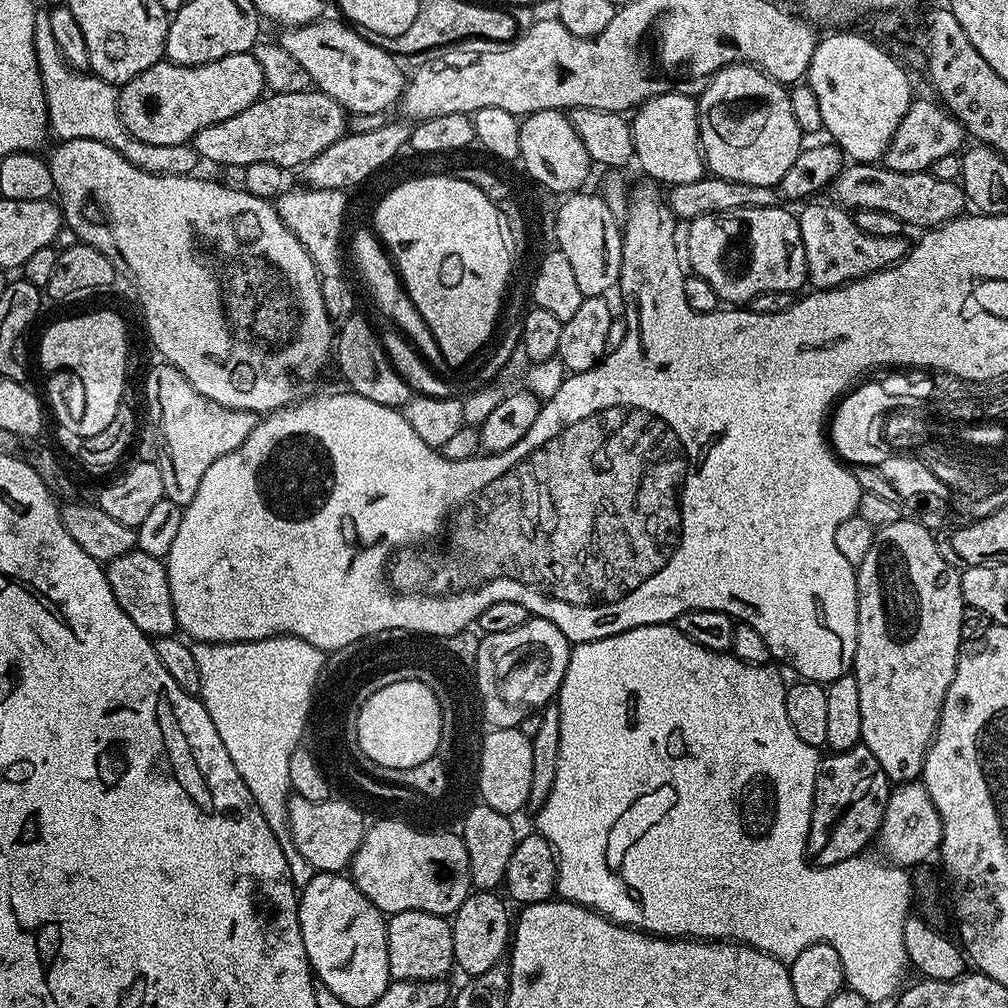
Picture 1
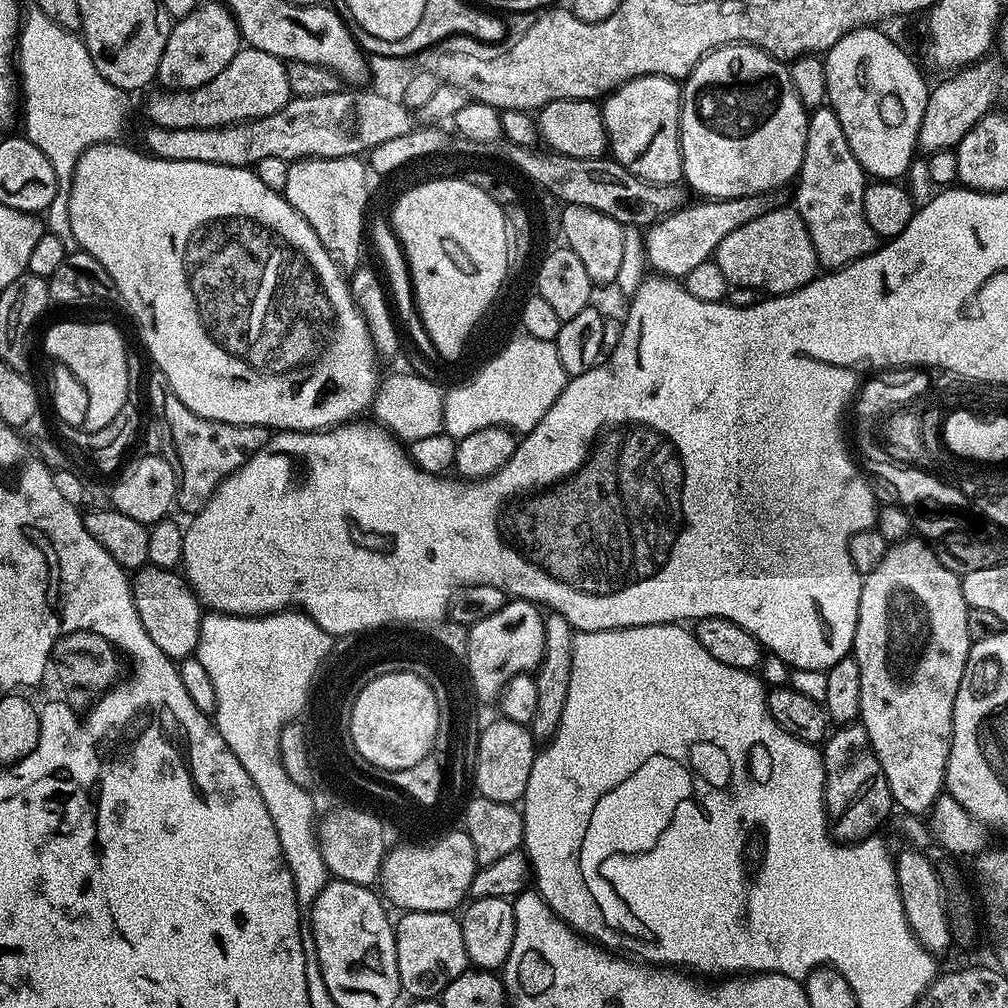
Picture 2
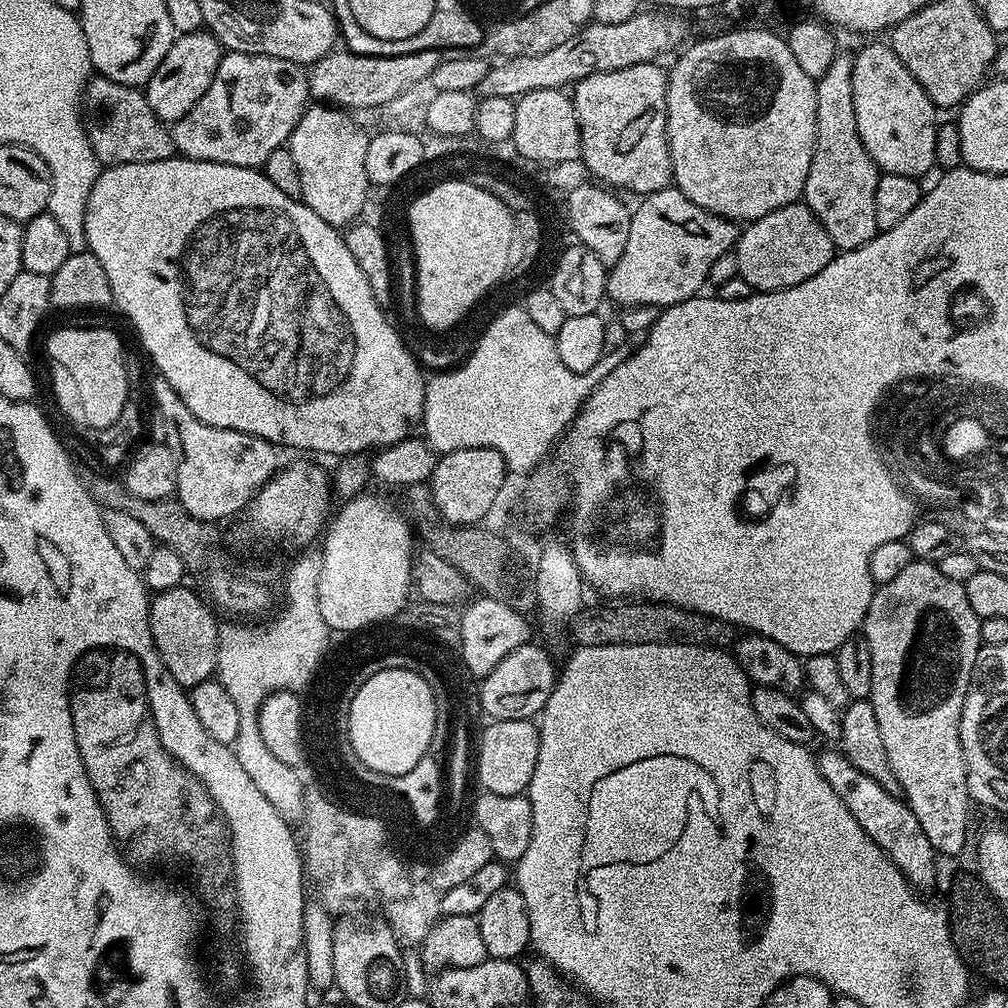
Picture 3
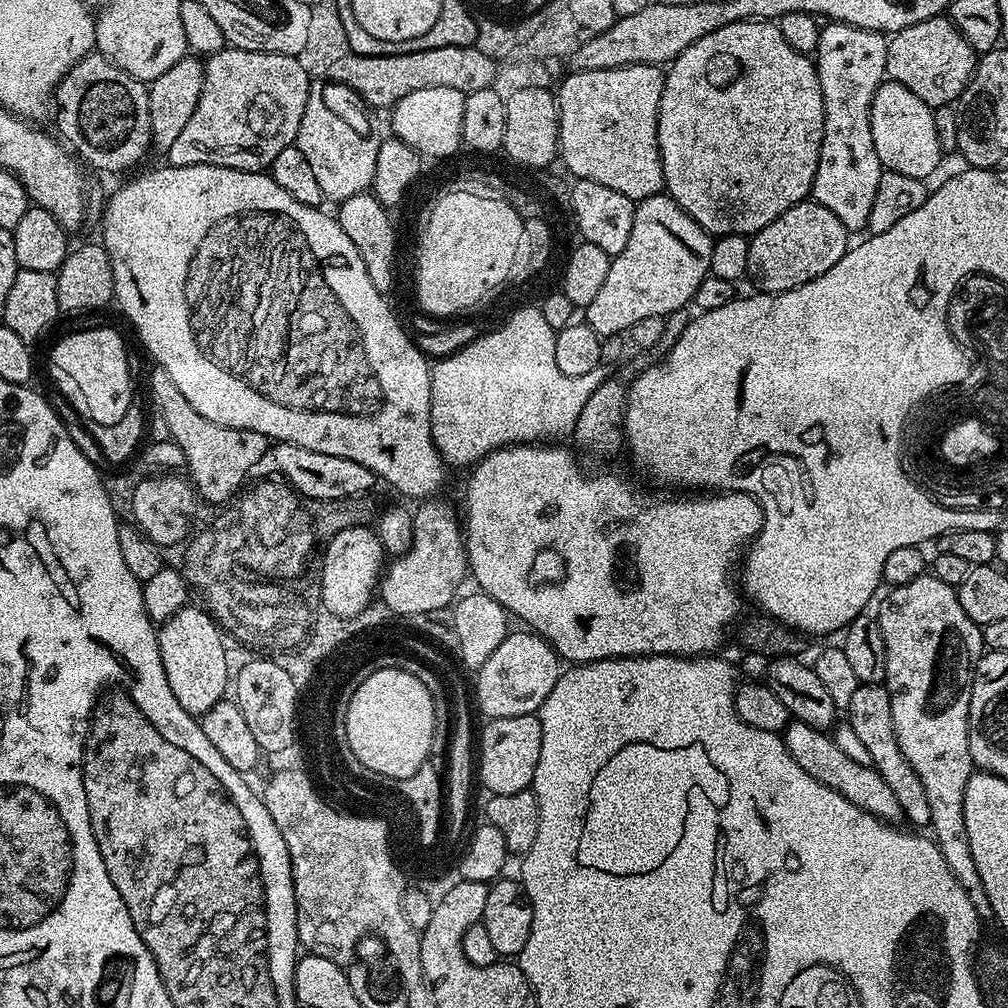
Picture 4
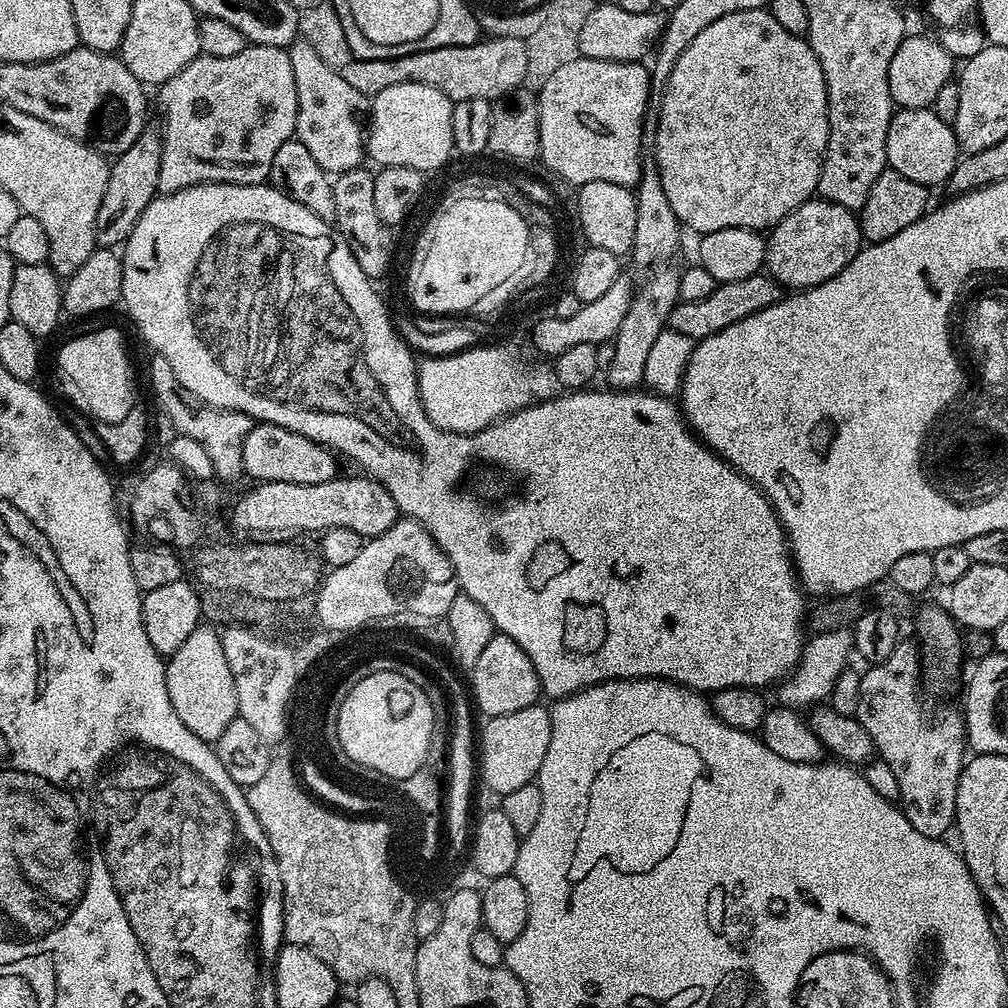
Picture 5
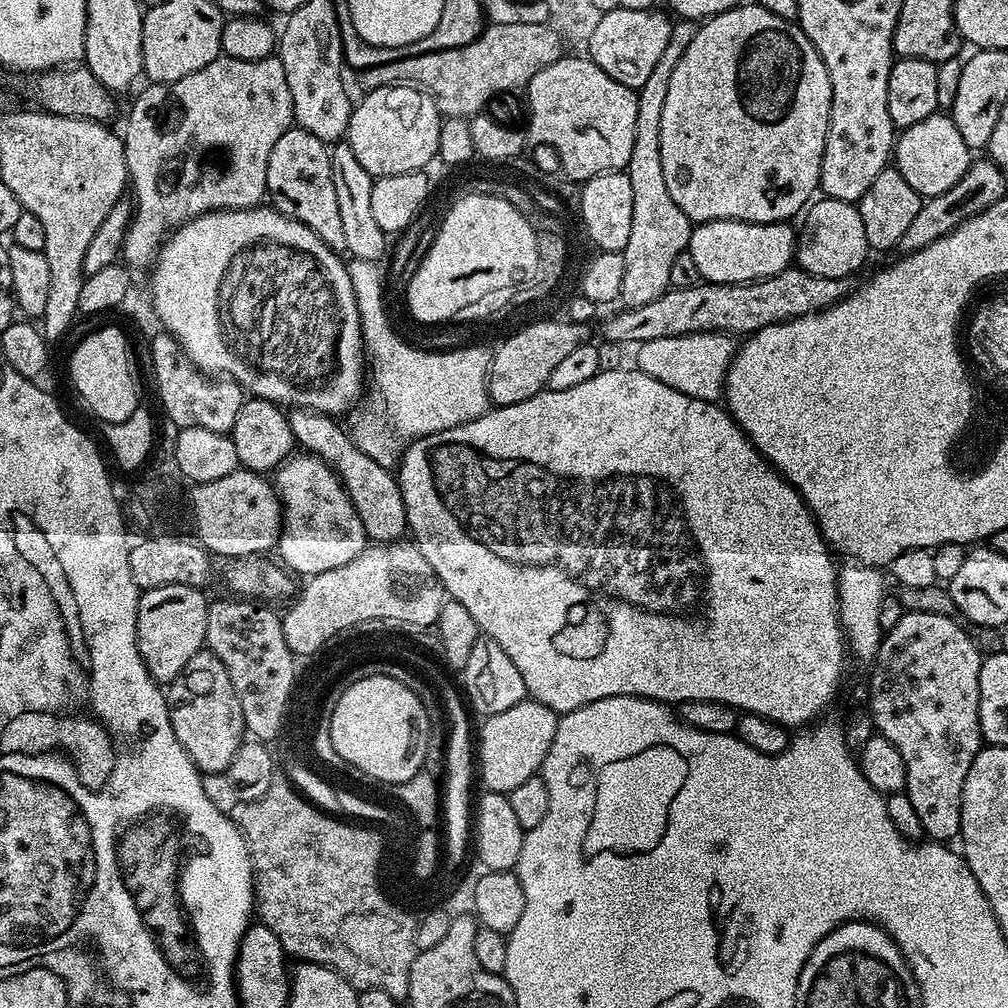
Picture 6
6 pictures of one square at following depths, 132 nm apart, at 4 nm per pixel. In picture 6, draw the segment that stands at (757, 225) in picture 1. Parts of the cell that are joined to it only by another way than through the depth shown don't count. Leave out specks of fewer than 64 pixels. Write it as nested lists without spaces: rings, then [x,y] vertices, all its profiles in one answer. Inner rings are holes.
[[[820,198],[807,209],[803,220],[804,229],[799,229],[794,257],[799,268],[822,278],[842,280],[855,277],[854,274],[863,266],[864,259],[870,256],[859,207],[850,202]]]

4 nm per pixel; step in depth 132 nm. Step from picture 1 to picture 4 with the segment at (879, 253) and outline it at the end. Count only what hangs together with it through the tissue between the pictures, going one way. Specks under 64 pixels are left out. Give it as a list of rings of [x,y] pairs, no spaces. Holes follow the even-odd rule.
[[[828,22],[821,27],[814,63],[824,103],[824,133],[818,154],[818,170],[810,193],[811,199],[826,206],[838,217],[838,222],[848,228],[849,233],[864,232],[868,226],[870,209],[874,207],[874,194],[878,191],[878,178],[882,165],[878,150],[874,150],[874,134],[870,134],[870,106],[878,86],[886,79],[886,54],[889,37],[882,32],[871,32],[849,24]]]

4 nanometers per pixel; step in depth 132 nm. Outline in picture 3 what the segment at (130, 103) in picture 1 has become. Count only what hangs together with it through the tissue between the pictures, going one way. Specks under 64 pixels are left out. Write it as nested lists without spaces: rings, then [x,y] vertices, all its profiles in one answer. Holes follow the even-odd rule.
[[[225,51],[214,74],[214,82],[206,94],[194,102],[194,106],[182,119],[171,125],[173,149],[189,160],[205,160],[230,166],[259,169],[274,154],[274,150],[285,147],[305,108],[309,107],[308,74],[301,65],[253,52]]]

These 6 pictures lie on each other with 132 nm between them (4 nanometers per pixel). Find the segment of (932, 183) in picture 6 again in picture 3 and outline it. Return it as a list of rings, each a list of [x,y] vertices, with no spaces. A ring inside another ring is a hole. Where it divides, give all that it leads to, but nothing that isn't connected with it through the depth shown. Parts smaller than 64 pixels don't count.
[[[887,43],[868,44],[852,56],[852,86],[854,88],[854,122],[858,124],[858,138],[866,146],[866,154],[876,163],[881,173],[902,174],[924,178],[936,164],[934,138],[938,127],[938,109],[931,98],[918,86],[914,74],[902,66],[898,54]]]

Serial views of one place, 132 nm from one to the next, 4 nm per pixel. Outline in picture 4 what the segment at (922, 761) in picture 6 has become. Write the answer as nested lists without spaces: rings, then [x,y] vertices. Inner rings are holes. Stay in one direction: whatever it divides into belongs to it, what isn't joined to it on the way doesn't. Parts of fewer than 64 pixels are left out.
[[[860,684],[846,709],[846,722],[854,728],[859,741],[866,746],[870,754],[872,767],[886,781],[886,786],[894,790],[894,798],[898,798],[903,819],[909,820],[917,829],[924,830],[932,823],[930,802],[926,802],[926,790],[922,790],[922,782],[918,774],[906,762],[902,750],[898,746],[898,738],[894,734],[894,718],[890,714],[890,694],[884,684]]]

